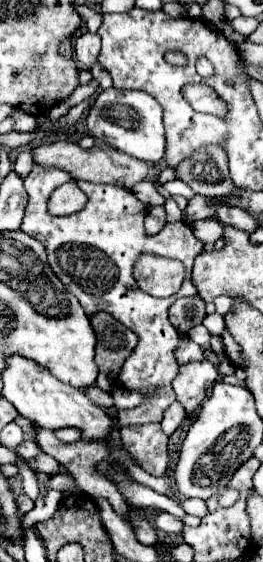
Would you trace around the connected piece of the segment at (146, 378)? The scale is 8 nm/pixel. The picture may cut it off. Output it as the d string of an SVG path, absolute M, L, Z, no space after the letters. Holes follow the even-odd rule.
M36 162L30 174L24 178L24 188L28 192L26 216L22 220L20 230L42 242L48 252L48 262L54 274L62 280L66 290L74 294L84 306L86 314L94 314L100 310L110 312L114 318L120 318L124 326L128 326L136 336L136 350L126 358L120 374L116 376L118 386L126 390L136 390L144 396L142 404L132 410L118 410L116 420L118 426L160 422L162 412L176 400L172 390L172 378L176 376L178 364L174 358L174 350L178 348L180 334L168 322L170 306L184 296L196 296L198 290L190 282L190 270L194 258L202 252L202 242L196 240L192 228L186 222L166 224L152 238L144 232L144 216L146 206L128 190L108 184L92 184L78 180L78 188L86 192L88 204L84 210L70 216L50 216L46 210L46 202L50 194L64 182L70 182L72 176L58 168L40 168ZM142 254L154 254L164 258L176 258L186 266L186 278L182 284L182 294L174 294L170 298L154 298L142 292L134 280L134 264ZM160 386L160 392L154 390Z

